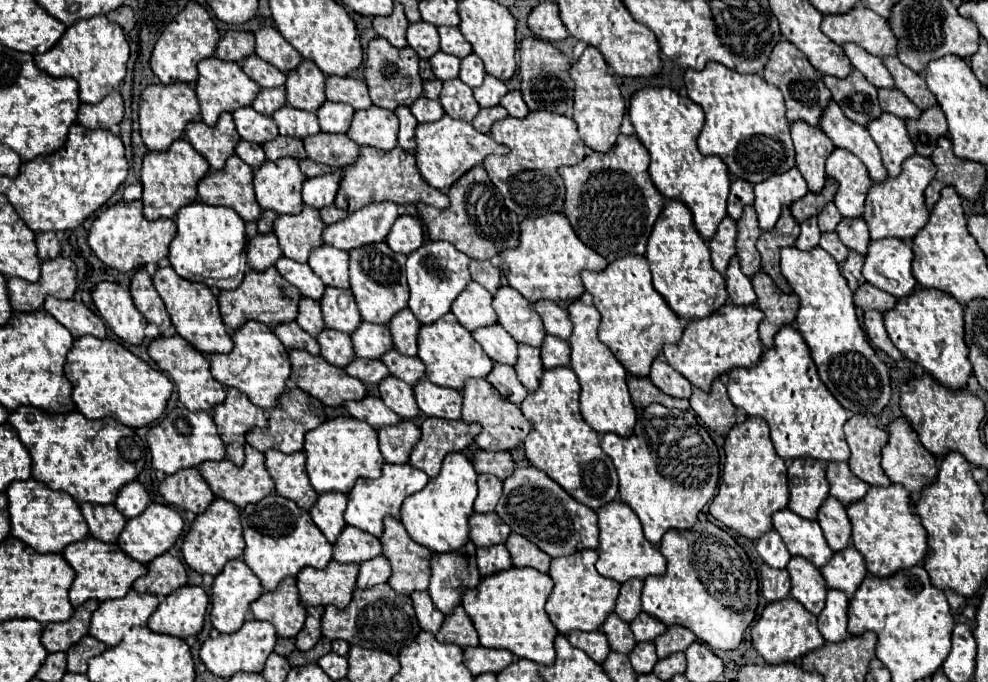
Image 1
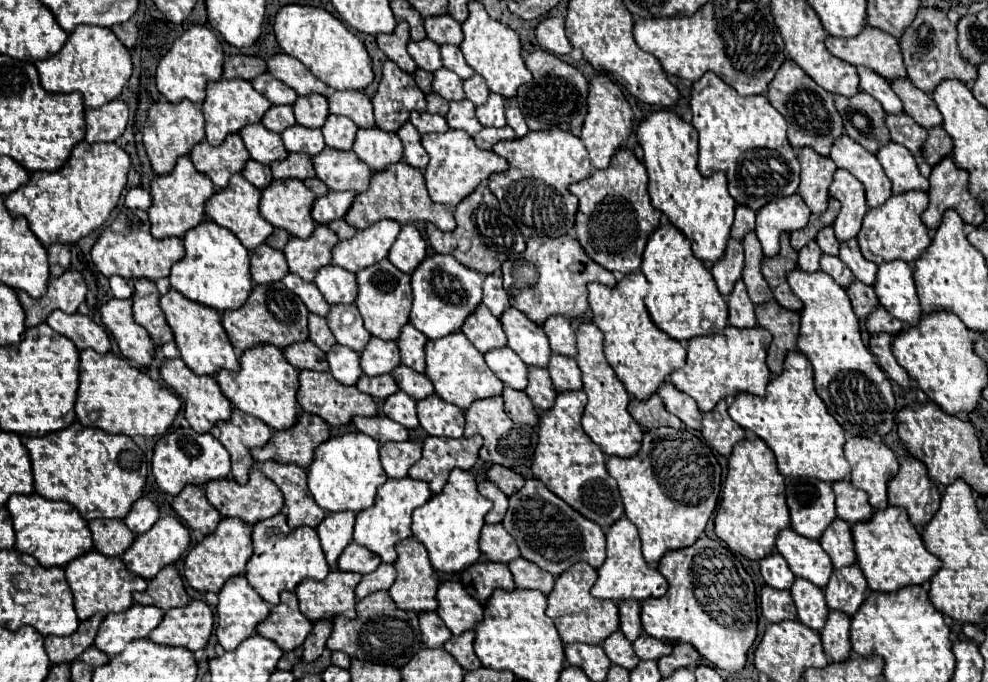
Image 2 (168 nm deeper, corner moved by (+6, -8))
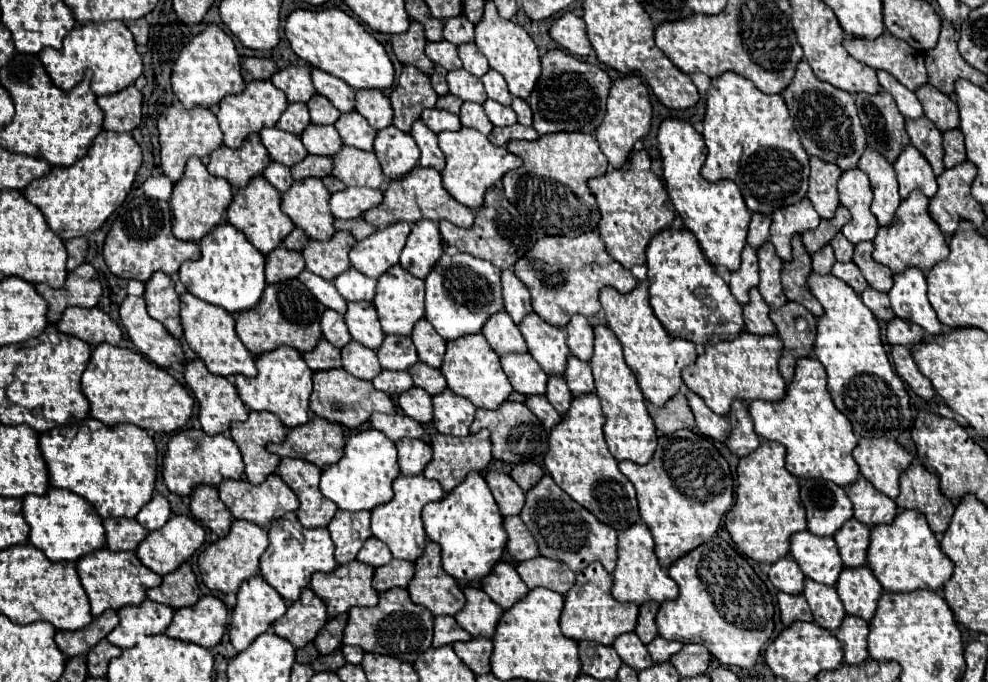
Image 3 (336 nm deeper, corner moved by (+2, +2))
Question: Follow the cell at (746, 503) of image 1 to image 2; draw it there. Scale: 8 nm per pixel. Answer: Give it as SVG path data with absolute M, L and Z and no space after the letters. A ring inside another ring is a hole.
M762 441L738 443L728 461L728 477L724 495L716 511L716 535L738 555L760 561L776 551L774 543L778 531L790 527L790 513L786 507L786 483L774 463L774 453Z

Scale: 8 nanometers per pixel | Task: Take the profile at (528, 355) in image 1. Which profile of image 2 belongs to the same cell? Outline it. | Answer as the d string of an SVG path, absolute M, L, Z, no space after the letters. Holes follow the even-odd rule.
M528 367L528 375L530 375L530 379L528 379L526 395L532 399L536 409L548 411L550 407L554 407L554 395L558 391L554 391L554 385L550 383L550 373L546 369Z

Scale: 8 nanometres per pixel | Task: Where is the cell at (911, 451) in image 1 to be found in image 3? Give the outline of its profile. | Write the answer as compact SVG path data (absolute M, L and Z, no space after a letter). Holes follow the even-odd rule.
M910 465L900 477L900 495L896 505L924 513L930 529L940 535L946 531L954 513L952 501L940 491L940 481L922 465Z

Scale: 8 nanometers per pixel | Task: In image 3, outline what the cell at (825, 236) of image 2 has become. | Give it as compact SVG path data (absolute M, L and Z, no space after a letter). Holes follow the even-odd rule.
M836 233L834 239L830 241L830 245L832 245L834 255L836 255L838 261L844 261L844 263L852 261L852 249L854 249L854 245L842 233Z

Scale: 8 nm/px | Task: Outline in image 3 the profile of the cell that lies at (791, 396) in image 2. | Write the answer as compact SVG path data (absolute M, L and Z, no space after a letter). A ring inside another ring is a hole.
M800 357L796 373L786 385L786 395L780 401L754 399L748 403L748 413L758 435L778 441L786 447L786 469L796 477L822 477L836 485L850 485L858 477L858 465L852 457L856 435L850 421L834 407L826 389L826 371L816 357Z

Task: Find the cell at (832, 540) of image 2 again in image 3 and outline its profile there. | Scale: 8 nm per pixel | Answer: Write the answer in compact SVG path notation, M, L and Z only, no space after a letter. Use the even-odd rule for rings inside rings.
M856 519L846 521L838 533L834 535L840 557L846 567L860 567L866 563L866 549L868 549L868 535L870 527L862 525Z

